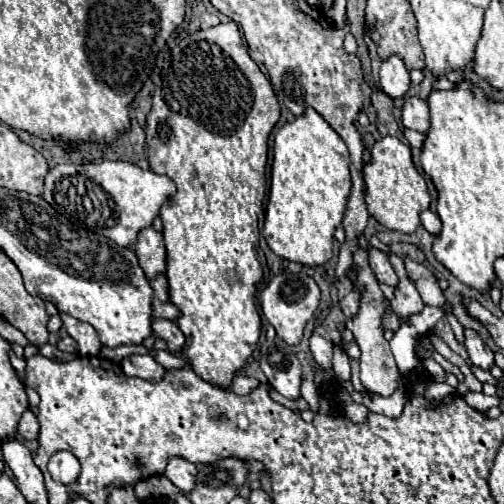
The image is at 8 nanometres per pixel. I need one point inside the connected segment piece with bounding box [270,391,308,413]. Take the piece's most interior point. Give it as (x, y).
(299, 404)

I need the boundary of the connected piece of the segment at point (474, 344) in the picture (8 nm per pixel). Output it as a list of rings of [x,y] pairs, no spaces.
[[[464,329],[464,345],[474,365],[478,365],[480,369],[488,369],[490,365],[494,365],[492,349],[486,347],[486,343],[480,339],[480,335],[474,329]]]

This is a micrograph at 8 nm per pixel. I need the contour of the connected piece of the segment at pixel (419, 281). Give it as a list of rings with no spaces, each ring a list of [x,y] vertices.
[[[402,257],[404,259],[405,269],[409,279],[414,283],[422,301],[426,305],[434,305],[434,307],[444,307],[446,299],[442,295],[442,289],[438,285],[436,275],[418,261],[410,259],[410,257]]]

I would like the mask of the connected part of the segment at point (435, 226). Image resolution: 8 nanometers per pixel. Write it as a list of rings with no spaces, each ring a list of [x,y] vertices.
[[[422,211],[420,213],[420,221],[422,221],[422,225],[424,225],[424,229],[428,231],[428,233],[432,233],[432,235],[438,235],[440,233],[440,227],[442,227],[442,223],[440,223],[440,217],[434,213],[434,211]]]

